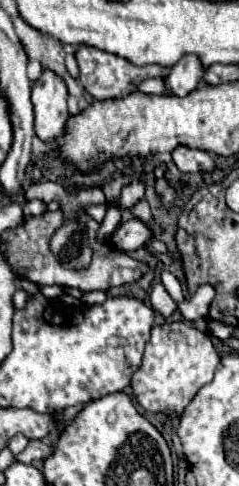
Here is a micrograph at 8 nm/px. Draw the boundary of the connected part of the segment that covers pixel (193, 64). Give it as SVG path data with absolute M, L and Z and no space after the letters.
M195 55L181 57L177 61L177 65L171 69L169 77L165 79L167 93L179 95L179 97L191 93L203 81L203 73L205 73L205 69L203 69L203 65L199 65L199 57L195 57Z

